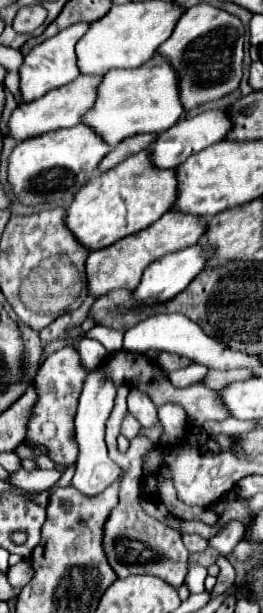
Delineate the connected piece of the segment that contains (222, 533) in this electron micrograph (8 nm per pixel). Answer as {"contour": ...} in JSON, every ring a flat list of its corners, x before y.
{"contour":[[231,520,223,528,219,528,215,536,209,538,209,546,215,548,219,554,227,556,233,550,233,546,241,542,241,538,243,538,243,524,239,520]]}

